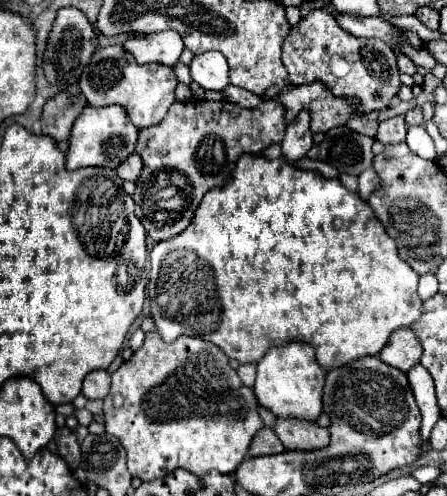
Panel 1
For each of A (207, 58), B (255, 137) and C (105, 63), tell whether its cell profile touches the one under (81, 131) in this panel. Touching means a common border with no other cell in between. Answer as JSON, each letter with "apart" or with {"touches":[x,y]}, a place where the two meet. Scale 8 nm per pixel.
{"A":"apart","B":{"touches":[136,140]},"C":{"touches":[119,106]}}

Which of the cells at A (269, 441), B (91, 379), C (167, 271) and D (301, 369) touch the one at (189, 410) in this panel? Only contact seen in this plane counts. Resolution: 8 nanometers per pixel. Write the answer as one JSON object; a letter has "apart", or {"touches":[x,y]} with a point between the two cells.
{"A":{"touches":[251,439]},"B":{"touches":[109,387]},"C":{"touches":[196,337]},"D":{"touches":[255,396]}}

